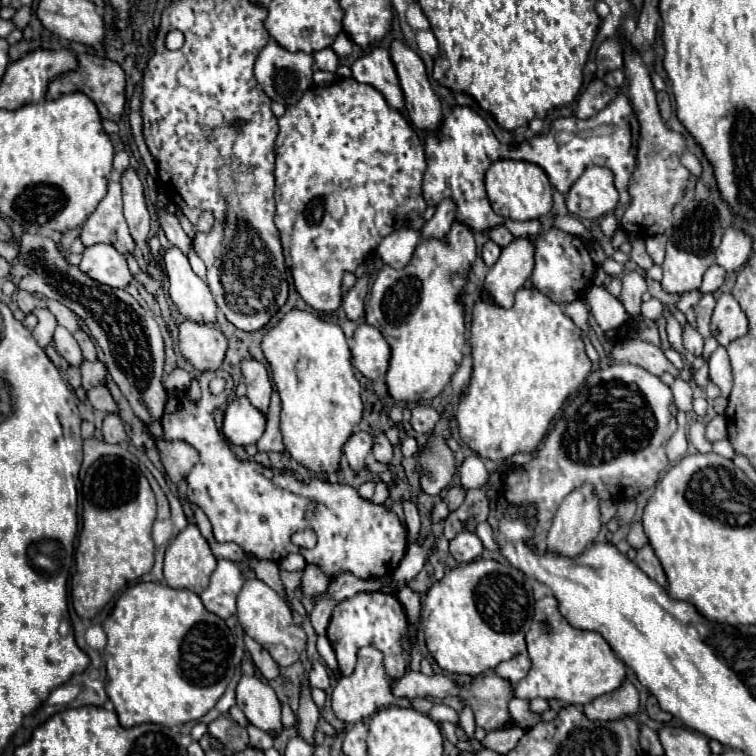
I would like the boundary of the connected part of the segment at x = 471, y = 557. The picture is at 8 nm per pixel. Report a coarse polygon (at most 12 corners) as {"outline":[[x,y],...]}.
{"outline":[[463,531],[449,541],[457,563],[481,557],[483,543]]}

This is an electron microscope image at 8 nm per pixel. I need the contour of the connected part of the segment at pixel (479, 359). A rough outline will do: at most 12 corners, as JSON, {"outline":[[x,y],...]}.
{"outline":[[537,289],[471,309],[457,405],[483,459],[535,453],[591,373]]}

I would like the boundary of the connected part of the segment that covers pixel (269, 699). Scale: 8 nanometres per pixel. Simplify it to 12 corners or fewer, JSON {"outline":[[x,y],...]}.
{"outline":[[241,677],[237,705],[251,725],[283,733],[281,703],[259,677]]}

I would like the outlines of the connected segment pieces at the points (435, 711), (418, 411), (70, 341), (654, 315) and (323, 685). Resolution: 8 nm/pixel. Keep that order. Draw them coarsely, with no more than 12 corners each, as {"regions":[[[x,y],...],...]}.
{"regions":[[[441,703],[429,709],[429,717],[441,721],[459,723],[457,713]],[[429,403],[411,409],[411,427],[431,433],[439,413]],[[65,327],[55,329],[53,341],[59,353],[81,353]],[[659,299],[643,303],[641,313],[651,321],[663,317]],[[321,661],[307,673],[311,687],[327,689],[329,673]]]}

